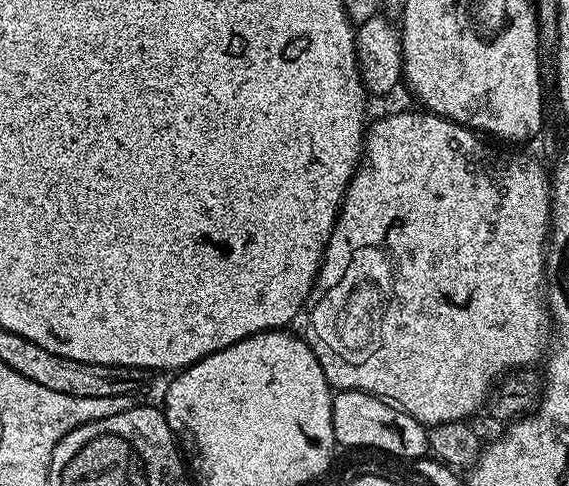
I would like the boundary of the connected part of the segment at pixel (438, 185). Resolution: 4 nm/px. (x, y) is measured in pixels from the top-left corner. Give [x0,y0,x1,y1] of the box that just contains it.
[303,111,553,428]

